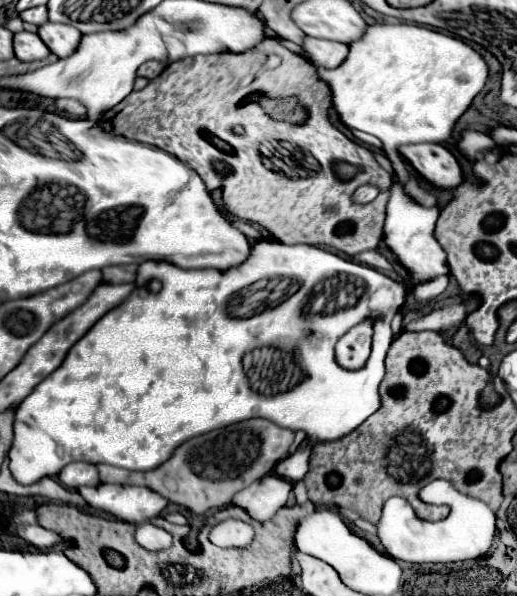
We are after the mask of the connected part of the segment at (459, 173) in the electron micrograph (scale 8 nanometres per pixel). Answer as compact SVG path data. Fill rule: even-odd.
M439 143L403 145L399 147L399 153L415 167L415 171L419 171L421 177L443 191L453 191L465 181L463 169L455 155Z

